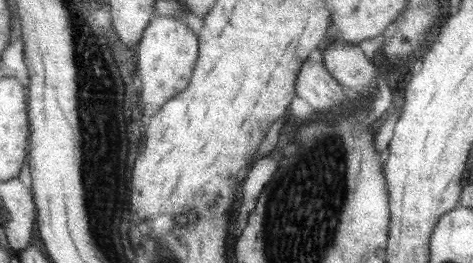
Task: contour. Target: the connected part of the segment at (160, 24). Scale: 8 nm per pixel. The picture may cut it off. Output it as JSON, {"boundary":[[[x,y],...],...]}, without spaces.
{"boundary":[[[159,16],[149,24],[145,36],[139,44],[137,54],[137,80],[143,84],[143,110],[161,110],[165,104],[175,100],[181,92],[189,88],[195,76],[195,68],[201,60],[201,46],[199,36],[185,26],[179,18],[165,18]]]}

